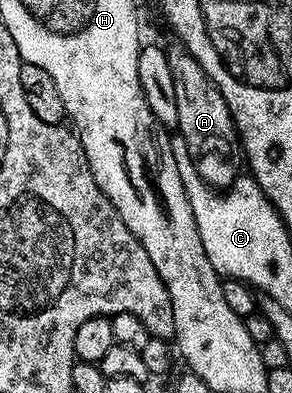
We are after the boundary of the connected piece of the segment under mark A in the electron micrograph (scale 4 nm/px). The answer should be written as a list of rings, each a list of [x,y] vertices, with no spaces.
[[[172,42],[172,45],[167,45],[166,51],[174,81],[174,102],[178,106],[176,128],[186,142],[186,150],[190,150],[194,170],[198,170],[200,177],[211,188],[229,188],[242,172],[242,145],[236,132],[236,123],[230,114],[230,106],[226,106],[226,98],[222,98],[210,74],[198,66],[194,54],[190,54],[185,44]]]

